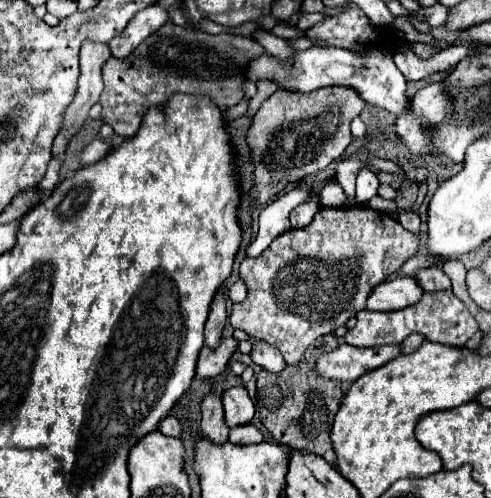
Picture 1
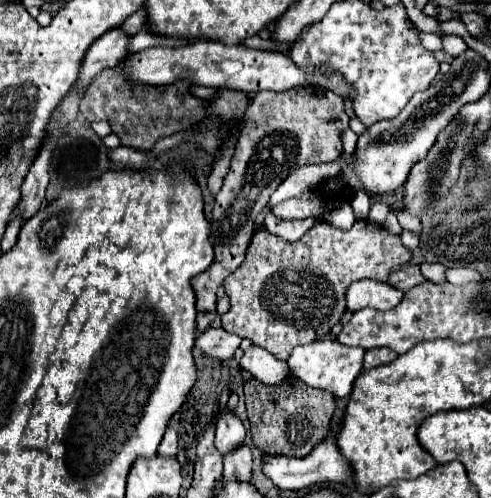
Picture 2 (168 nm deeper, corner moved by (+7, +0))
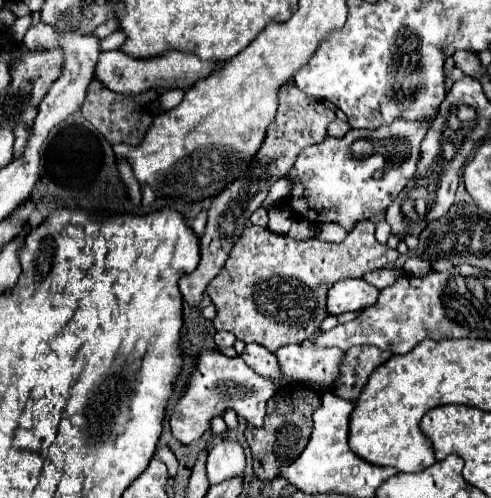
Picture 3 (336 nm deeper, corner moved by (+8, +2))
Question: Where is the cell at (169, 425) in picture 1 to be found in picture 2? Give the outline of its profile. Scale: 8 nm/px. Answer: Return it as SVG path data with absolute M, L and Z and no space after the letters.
M171 427L165 431L165 435L159 443L159 453L165 455L165 457L171 457L171 455L177 453L177 433Z

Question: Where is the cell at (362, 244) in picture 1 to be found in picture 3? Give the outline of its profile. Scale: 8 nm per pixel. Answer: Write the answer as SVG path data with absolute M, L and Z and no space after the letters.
M370 221L358 223L342 243L324 243L320 239L296 241L248 225L240 241L232 245L224 269L206 287L216 305L212 325L218 331L234 333L244 343L260 343L268 351L304 343L318 333L320 323L328 317L326 293L336 281L362 277L368 271L394 263L396 257L396 249L376 241L374 223Z

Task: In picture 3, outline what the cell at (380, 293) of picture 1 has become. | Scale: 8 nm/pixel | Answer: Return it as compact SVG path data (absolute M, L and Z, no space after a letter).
M344 279L328 291L328 313L340 315L346 311L360 311L376 303L378 289L364 279Z

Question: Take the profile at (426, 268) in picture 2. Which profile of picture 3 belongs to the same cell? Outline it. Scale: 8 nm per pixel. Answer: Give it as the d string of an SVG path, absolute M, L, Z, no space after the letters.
M408 257L408 261L404 263L404 271L414 277L424 277L430 271L430 263L420 257Z

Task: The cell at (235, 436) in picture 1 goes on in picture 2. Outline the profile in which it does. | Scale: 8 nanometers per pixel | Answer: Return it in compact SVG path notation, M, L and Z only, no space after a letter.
M243 443L241 447L235 447L225 455L225 469L223 469L223 479L239 479L239 481L249 481L251 479L251 449Z

